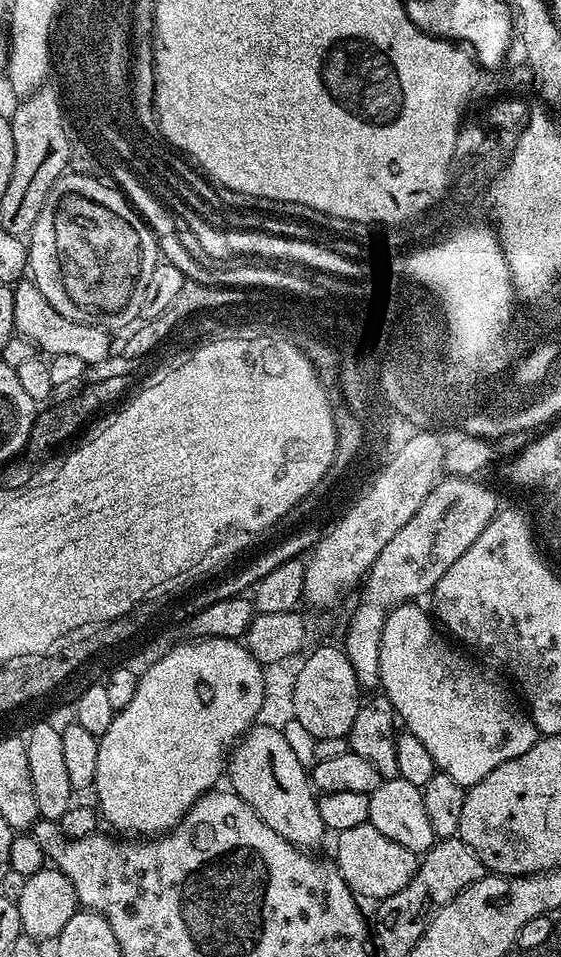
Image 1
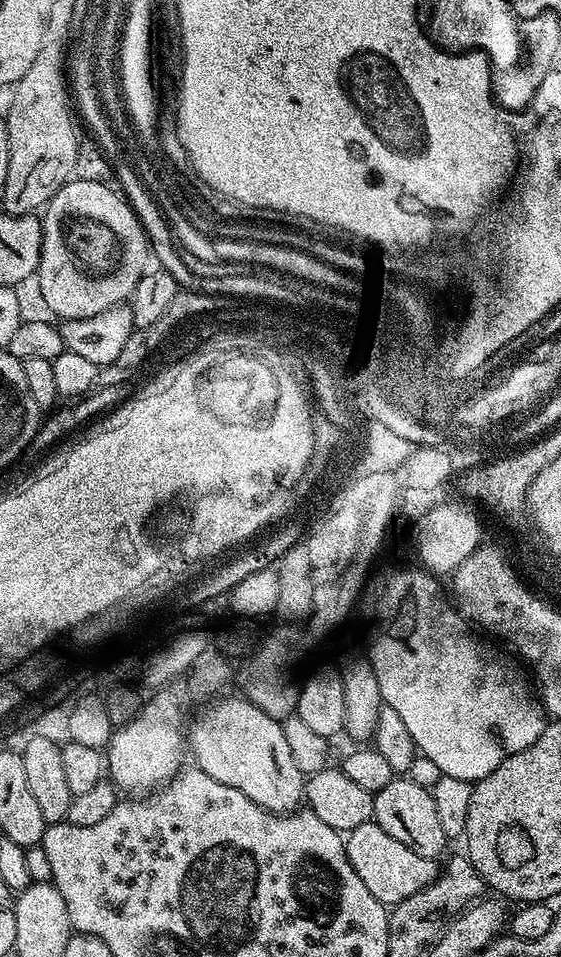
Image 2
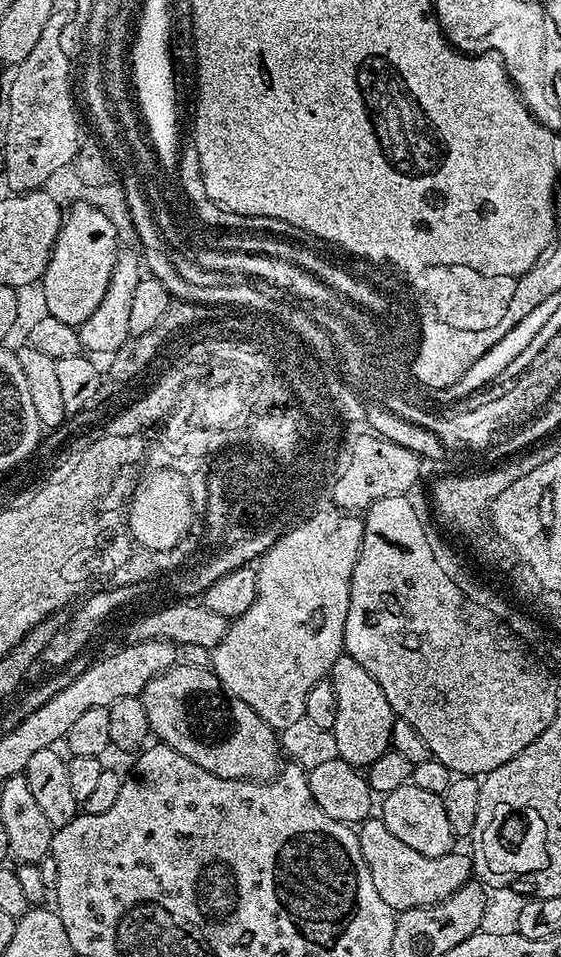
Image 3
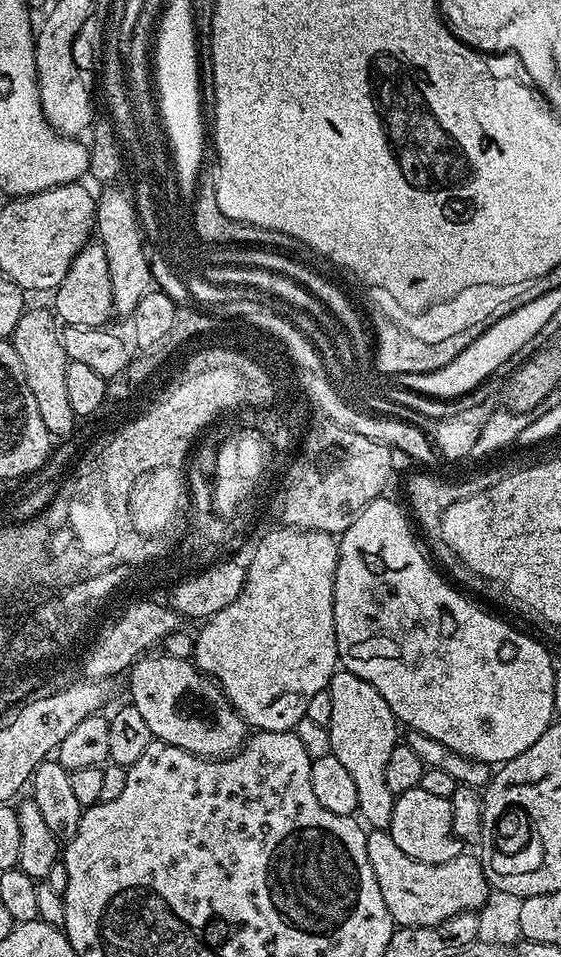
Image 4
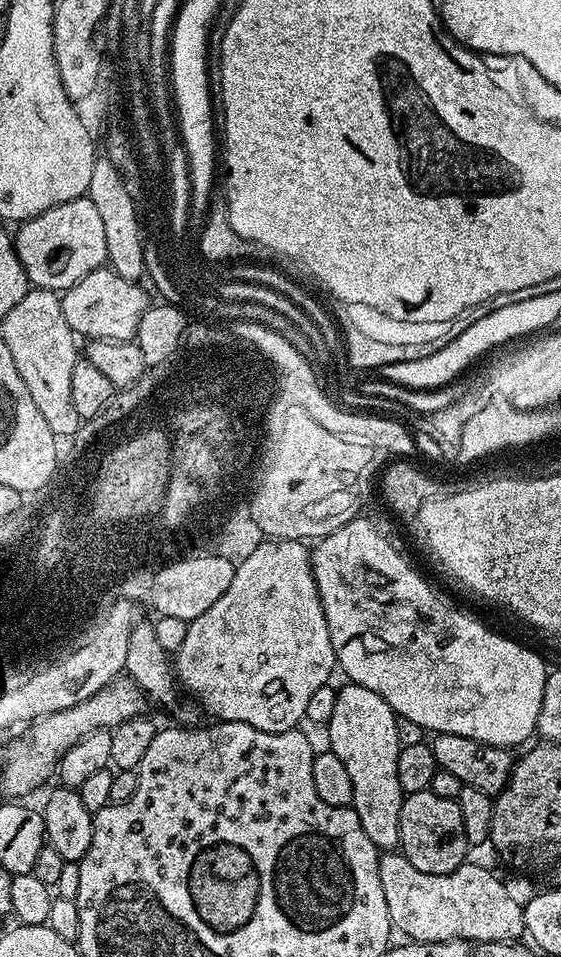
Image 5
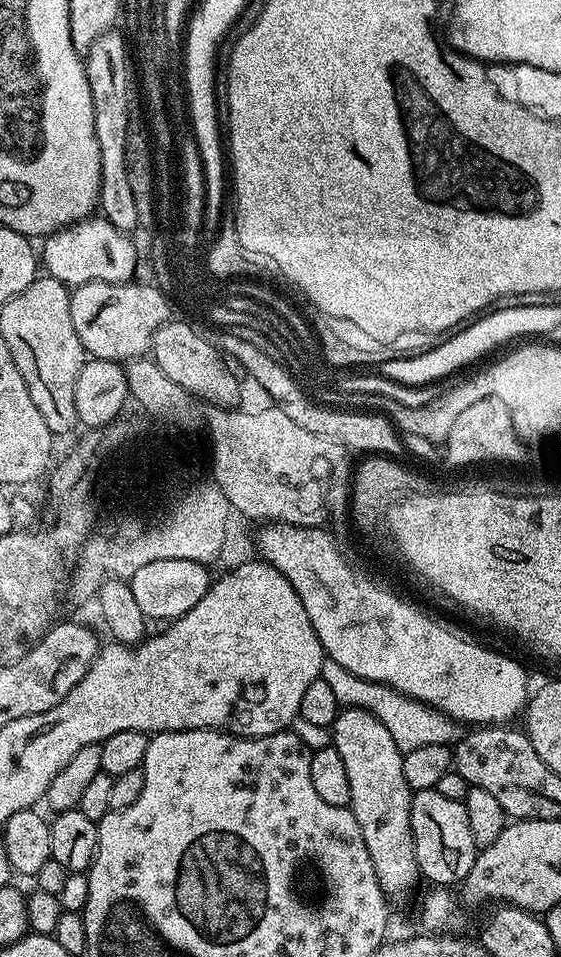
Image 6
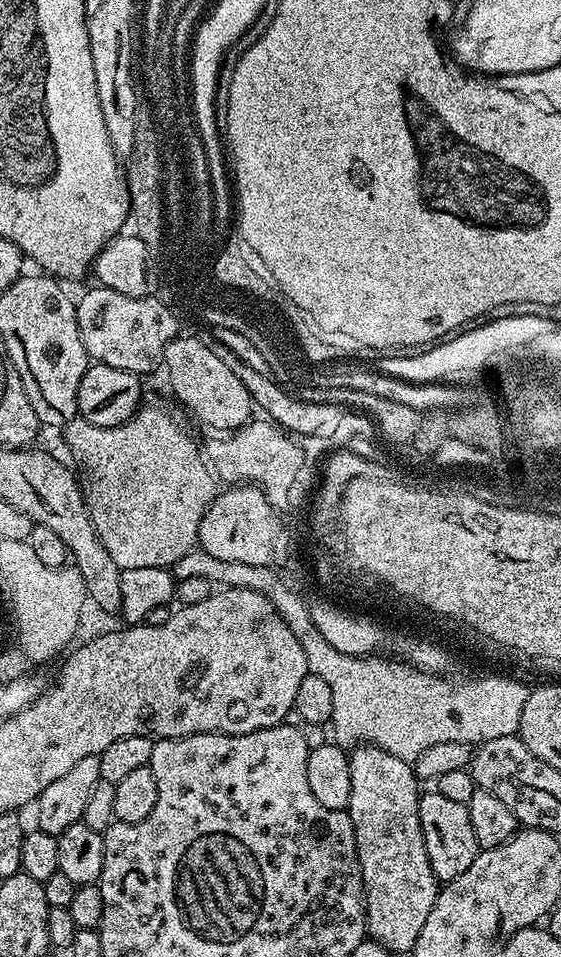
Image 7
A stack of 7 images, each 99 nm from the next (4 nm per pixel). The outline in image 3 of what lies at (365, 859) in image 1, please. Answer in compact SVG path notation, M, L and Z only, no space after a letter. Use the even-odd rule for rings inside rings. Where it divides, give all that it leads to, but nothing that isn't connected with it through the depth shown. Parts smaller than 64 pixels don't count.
M379 818L365 820L359 825L356 837L362 850L362 858L366 858L368 869L374 878L374 887L378 889L382 902L386 902L386 906L390 906L397 914L450 898L450 894L469 883L473 875L471 859L465 853L463 856L460 850L453 850L438 858L418 854L418 850L410 850L406 842L394 838L394 834L386 830L384 821Z

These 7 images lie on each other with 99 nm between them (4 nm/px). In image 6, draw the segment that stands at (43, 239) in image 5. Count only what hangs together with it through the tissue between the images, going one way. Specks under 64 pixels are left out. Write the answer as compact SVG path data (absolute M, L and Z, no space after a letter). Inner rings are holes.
M93 214L86 220L58 229L43 241L43 271L69 286L95 280L127 284L136 272L136 248L132 245L132 238L125 232L119 232L103 215Z

